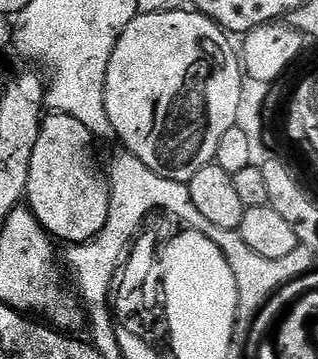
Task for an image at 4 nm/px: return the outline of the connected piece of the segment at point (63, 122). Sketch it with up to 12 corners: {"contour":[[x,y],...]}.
{"contour":[[48,113],[26,201],[48,235],[74,246],[104,229],[108,175],[93,133]]}

